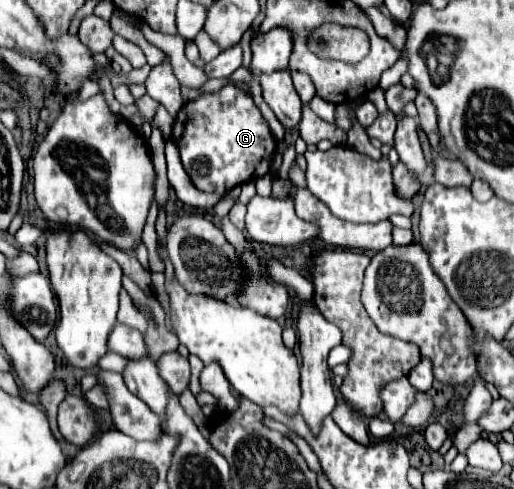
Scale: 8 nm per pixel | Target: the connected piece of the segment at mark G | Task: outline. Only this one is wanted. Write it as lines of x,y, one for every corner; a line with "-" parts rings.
225,85
215,93
203,93
181,107
173,123
173,143
181,153
183,167
199,191
225,195
233,187
269,173
277,141
261,115
251,93

